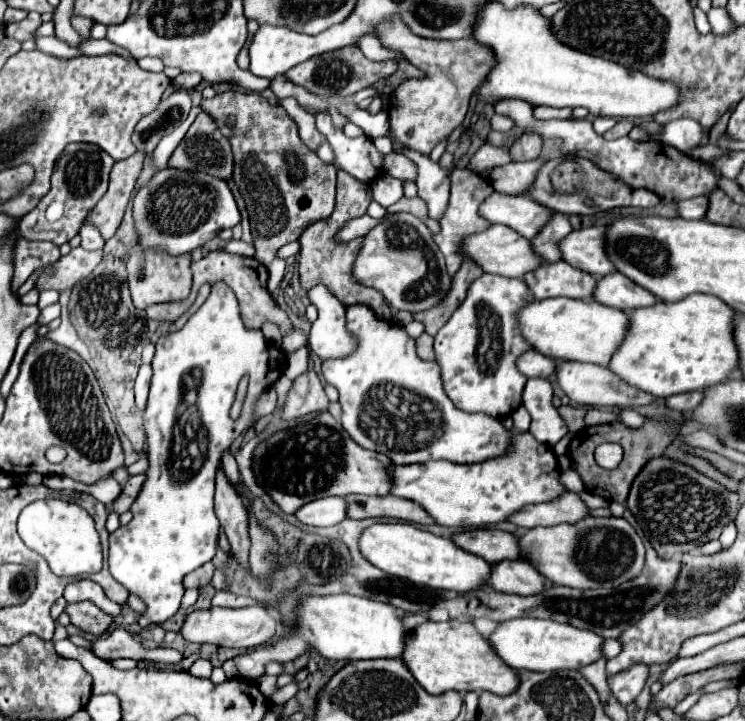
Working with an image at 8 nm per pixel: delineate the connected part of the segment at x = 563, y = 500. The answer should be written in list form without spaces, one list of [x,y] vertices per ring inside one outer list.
[[[564,493],[560,499],[554,499],[552,503],[538,503],[536,507],[524,507],[524,511],[518,511],[518,515],[512,515],[508,519],[510,523],[530,529],[538,525],[558,525],[558,523],[576,523],[582,517],[588,515],[588,507],[582,503],[582,499],[576,493]]]

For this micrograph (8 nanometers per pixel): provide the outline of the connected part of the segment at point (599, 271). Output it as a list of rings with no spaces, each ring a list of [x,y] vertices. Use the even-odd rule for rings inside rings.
[[[584,227],[578,231],[570,231],[558,243],[562,261],[572,263],[572,267],[586,271],[594,277],[614,273],[616,267],[610,263],[604,251],[604,231],[606,227]]]

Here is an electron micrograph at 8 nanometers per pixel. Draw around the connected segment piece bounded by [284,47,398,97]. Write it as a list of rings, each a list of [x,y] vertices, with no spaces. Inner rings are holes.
[[[344,47],[344,49],[332,51],[332,53],[316,55],[312,59],[308,59],[308,61],[304,61],[304,63],[288,69],[284,77],[288,81],[292,81],[294,85],[300,85],[300,87],[308,89],[310,93],[316,93],[316,95],[322,95],[322,97],[328,97],[328,91],[330,93],[338,93],[342,97],[348,97],[348,95],[354,95],[360,89],[366,89],[366,87],[374,85],[376,81],[392,75],[396,69],[398,69],[398,63],[396,61],[374,63],[374,61],[366,59],[364,53],[358,47]],[[320,59],[326,61],[326,63],[318,63]]]

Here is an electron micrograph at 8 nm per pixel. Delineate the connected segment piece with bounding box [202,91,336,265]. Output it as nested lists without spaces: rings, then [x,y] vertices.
[[[226,91],[216,95],[214,99],[202,99],[202,109],[210,113],[222,135],[230,141],[234,151],[234,183],[238,185],[246,209],[250,213],[250,227],[252,239],[256,247],[256,259],[268,265],[278,249],[290,241],[296,241],[300,233],[314,223],[316,219],[326,219],[334,209],[334,195],[336,195],[336,167],[324,163],[316,153],[312,153],[300,139],[296,121],[286,115],[284,107],[270,105],[258,93],[244,93],[244,91]]]

